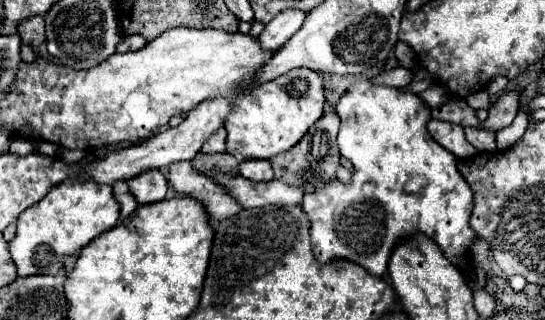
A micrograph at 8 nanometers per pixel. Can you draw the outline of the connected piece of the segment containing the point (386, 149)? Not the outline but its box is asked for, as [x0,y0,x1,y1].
[302,80,476,278]

